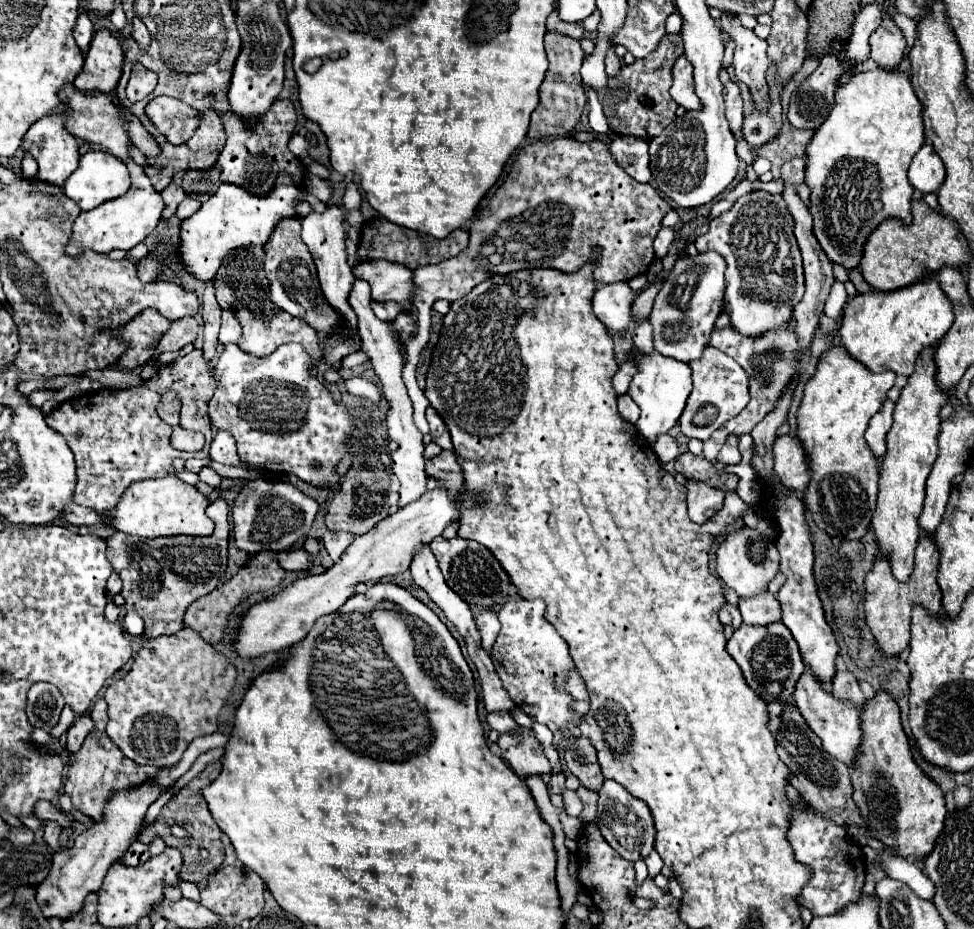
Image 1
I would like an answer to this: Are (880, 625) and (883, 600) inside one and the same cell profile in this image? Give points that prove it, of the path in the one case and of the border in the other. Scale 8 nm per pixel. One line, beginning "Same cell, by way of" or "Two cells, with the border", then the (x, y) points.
Same cell, by way of (876, 622)

